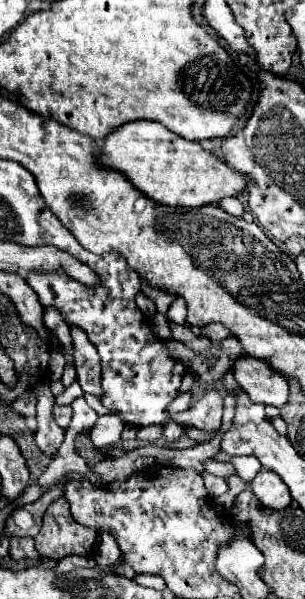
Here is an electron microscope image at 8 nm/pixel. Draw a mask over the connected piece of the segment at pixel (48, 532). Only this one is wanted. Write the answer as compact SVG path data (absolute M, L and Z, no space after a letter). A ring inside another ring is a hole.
M58 498L48 506L42 528L34 540L42 558L58 560L68 554L94 558L98 536L98 530L86 528L72 518L66 498Z

